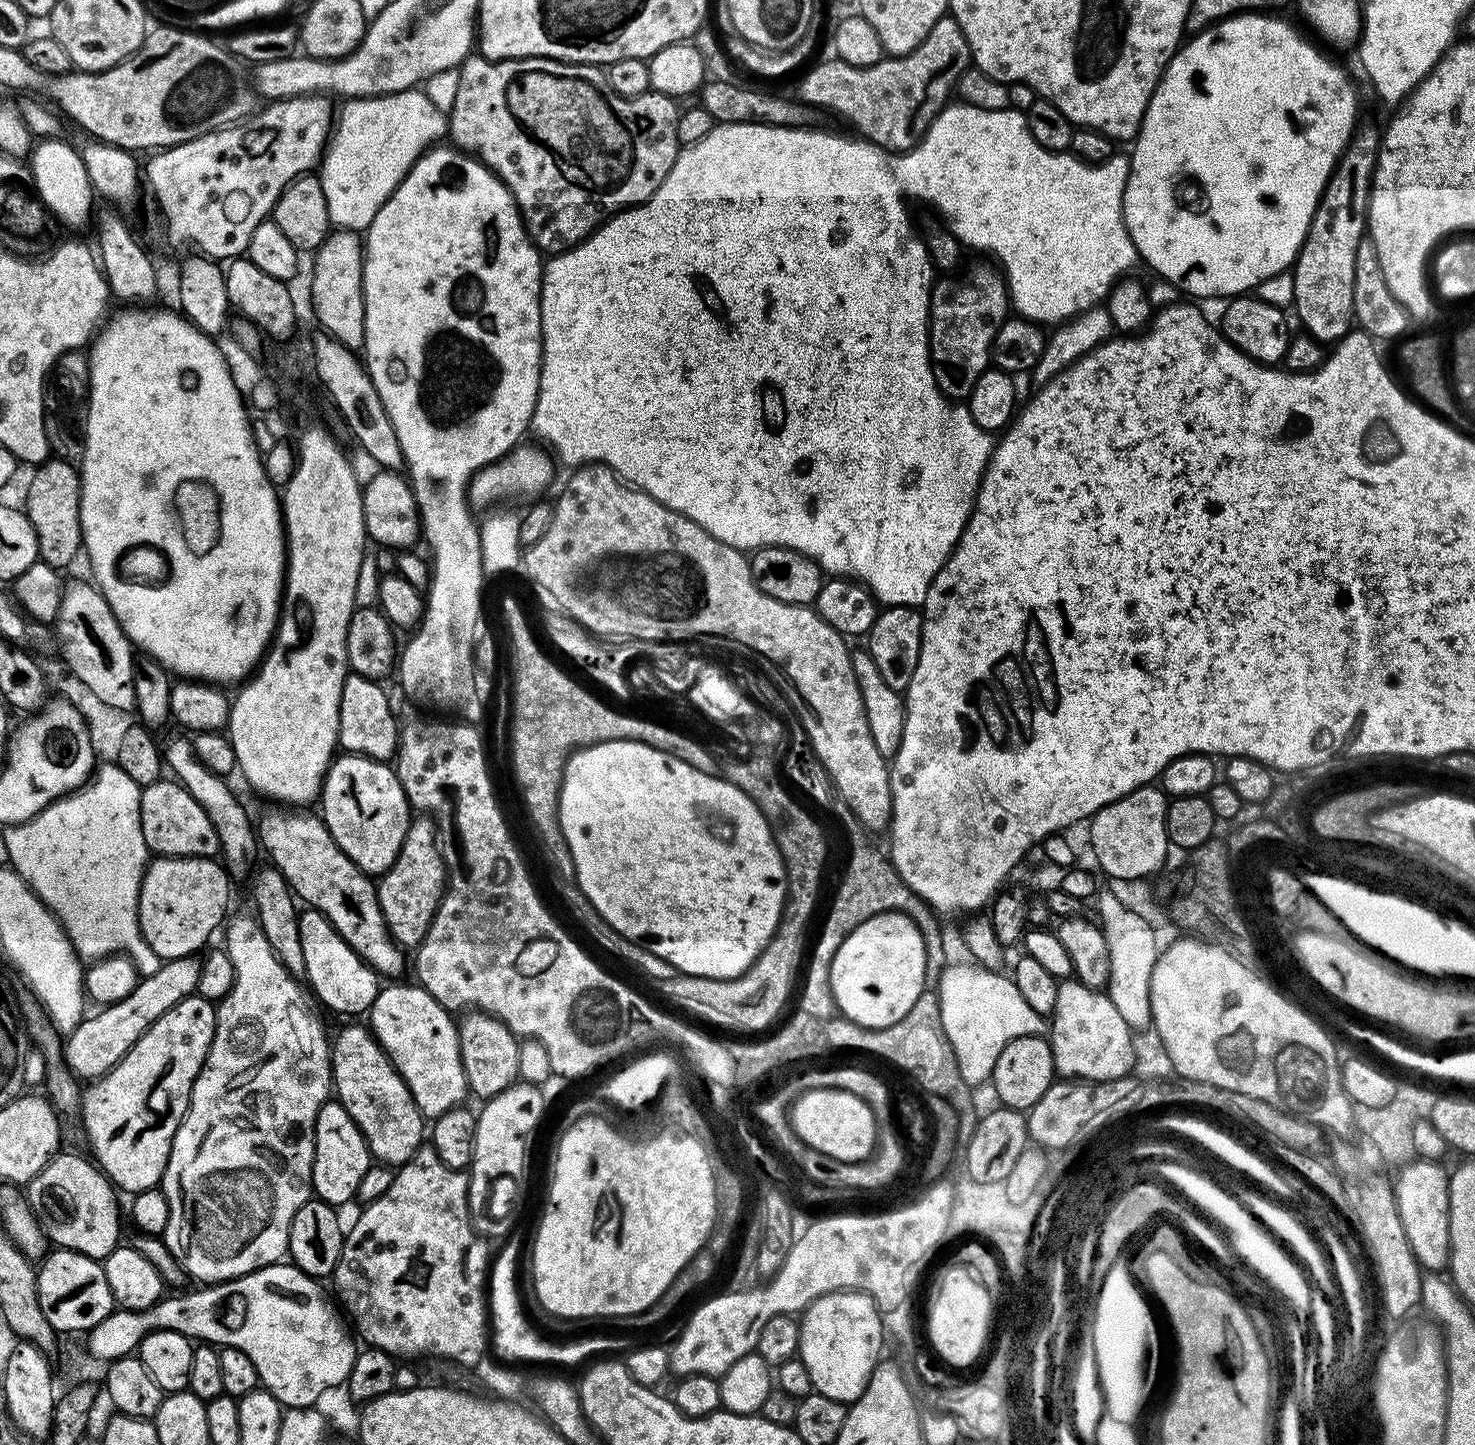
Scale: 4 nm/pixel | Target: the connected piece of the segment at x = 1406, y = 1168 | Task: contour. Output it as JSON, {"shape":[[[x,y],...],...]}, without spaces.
{"shape":[[[1413,1158],[1399,1169],[1394,1183],[1394,1195],[1398,1218],[1402,1218],[1402,1230],[1406,1234],[1406,1242],[1414,1254],[1414,1258],[1420,1263],[1421,1269],[1428,1274],[1440,1274],[1449,1267],[1452,1258],[1450,1246],[1450,1179],[1449,1169],[1444,1169],[1443,1163],[1434,1160],[1422,1160]]]}

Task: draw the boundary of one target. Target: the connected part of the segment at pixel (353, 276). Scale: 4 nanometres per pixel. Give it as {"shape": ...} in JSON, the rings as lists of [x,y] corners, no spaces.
{"shape":[[[332,230],[329,231],[328,236],[324,240],[324,245],[321,248],[316,249],[314,253],[314,259],[316,261],[312,264],[312,308],[316,311],[316,320],[321,324],[323,331],[327,335],[334,337],[338,342],[342,342],[353,350],[363,349],[364,346],[364,335],[366,334],[366,310],[364,309],[364,246],[362,243],[362,236],[359,232],[350,232],[347,230]]]}

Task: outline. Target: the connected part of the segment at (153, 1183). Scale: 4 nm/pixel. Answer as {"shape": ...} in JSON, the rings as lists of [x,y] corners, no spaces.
{"shape":[[[198,994],[188,996],[155,1020],[106,1075],[91,1081],[83,1089],[82,1123],[92,1147],[91,1155],[100,1171],[121,1193],[150,1191],[163,1181],[166,1166],[172,1159],[172,1139],[188,1112],[192,1087],[214,1038],[216,1010],[213,1001],[203,1000]]]}

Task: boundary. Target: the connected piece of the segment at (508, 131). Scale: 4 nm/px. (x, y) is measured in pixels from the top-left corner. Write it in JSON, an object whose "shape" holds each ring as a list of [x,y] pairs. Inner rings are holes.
{"shape":[[[472,54],[459,70],[458,92],[448,116],[451,143],[475,156],[512,191],[524,217],[524,229],[541,253],[568,252],[608,217],[645,204],[662,186],[680,155],[677,101],[653,90],[638,98],[622,98],[608,84],[608,73],[599,64],[571,64],[545,56],[488,60]]]}

